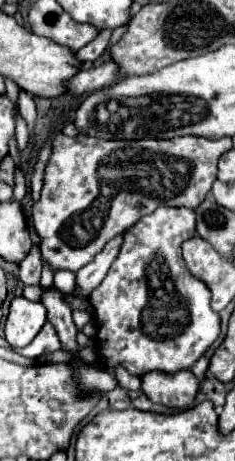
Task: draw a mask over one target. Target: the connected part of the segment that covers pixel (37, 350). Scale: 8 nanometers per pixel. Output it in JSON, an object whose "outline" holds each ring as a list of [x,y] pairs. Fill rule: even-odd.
{"outline":[[[47,322],[47,324],[41,328],[41,334],[37,334],[37,338],[33,338],[33,342],[31,342],[29,346],[19,348],[17,352],[19,352],[21,356],[27,356],[27,358],[37,360],[37,358],[41,358],[41,356],[45,356],[45,354],[51,354],[51,352],[59,350],[59,348],[61,348],[61,344],[57,342],[57,334],[55,334],[53,326],[49,326],[49,322]]]}

